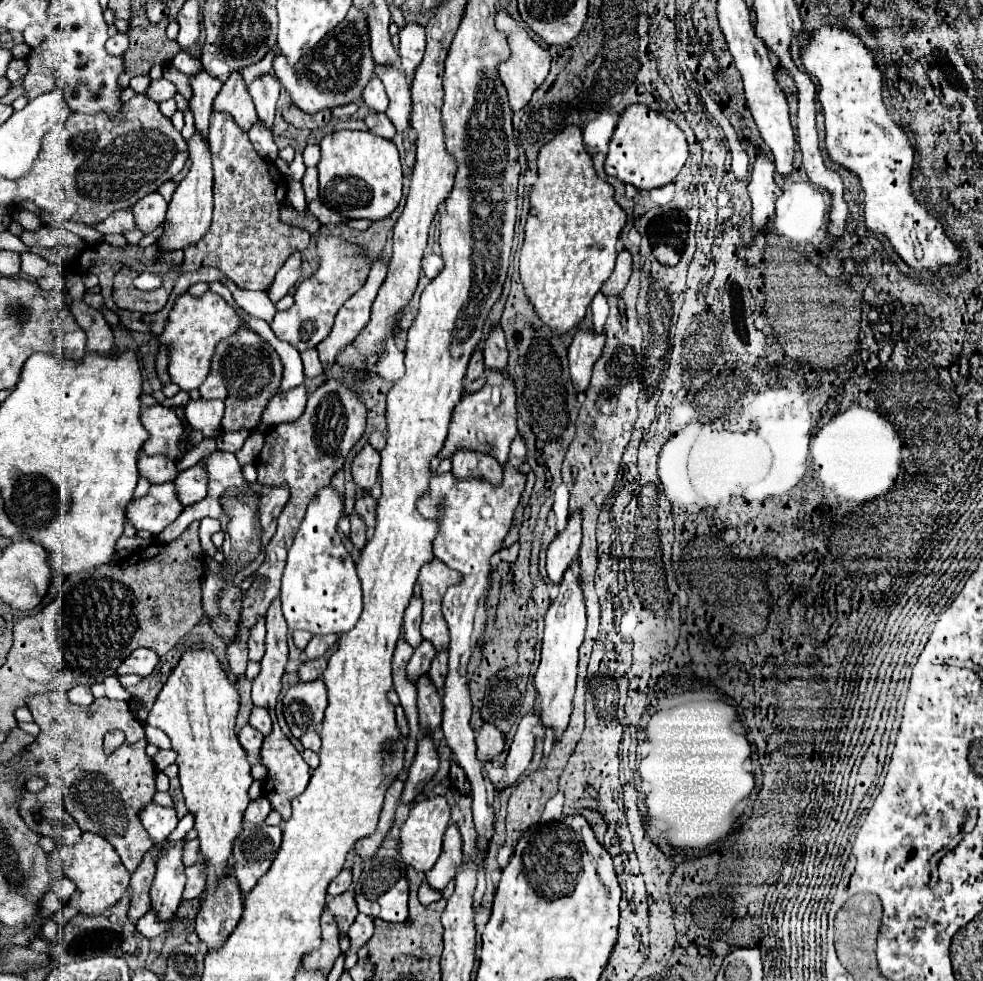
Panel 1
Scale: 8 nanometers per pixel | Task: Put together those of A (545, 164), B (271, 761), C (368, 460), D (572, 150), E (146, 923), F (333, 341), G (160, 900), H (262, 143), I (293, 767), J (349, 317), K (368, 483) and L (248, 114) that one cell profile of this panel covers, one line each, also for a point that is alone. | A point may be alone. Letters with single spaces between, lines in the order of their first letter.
A D
B I
C K
E
F J
G
H
L

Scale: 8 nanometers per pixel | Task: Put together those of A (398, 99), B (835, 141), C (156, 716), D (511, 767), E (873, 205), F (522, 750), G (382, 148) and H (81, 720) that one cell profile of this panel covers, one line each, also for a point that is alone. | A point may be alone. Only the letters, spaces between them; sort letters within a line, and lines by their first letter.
A
B E
C
D F
G
H

